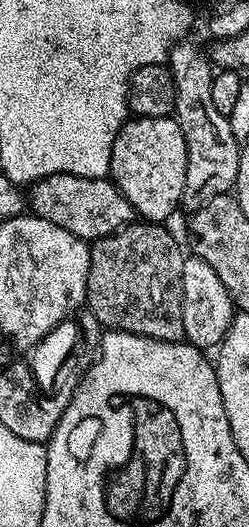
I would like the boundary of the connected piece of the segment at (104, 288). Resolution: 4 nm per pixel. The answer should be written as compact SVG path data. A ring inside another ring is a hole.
M133 222L113 236L91 241L86 308L105 329L175 344L184 340L182 266L186 252L164 228L160 222Z

